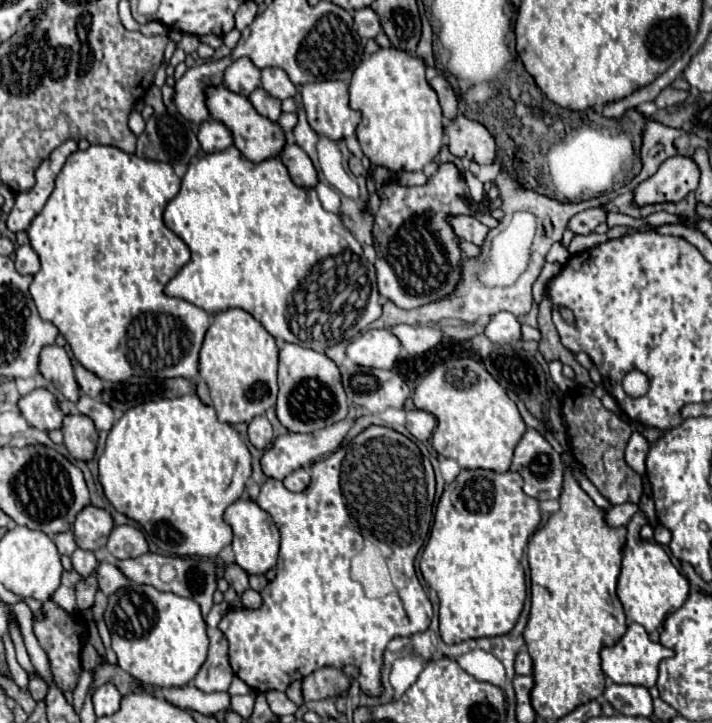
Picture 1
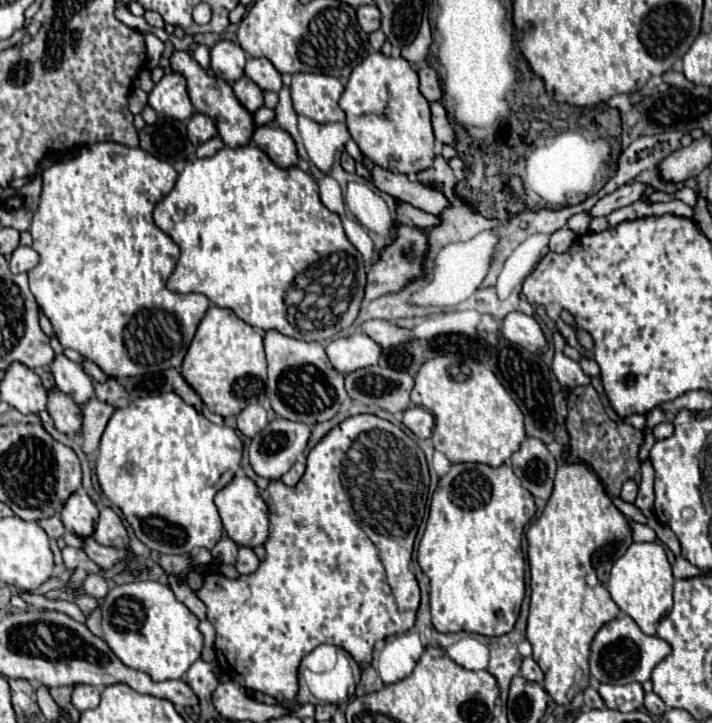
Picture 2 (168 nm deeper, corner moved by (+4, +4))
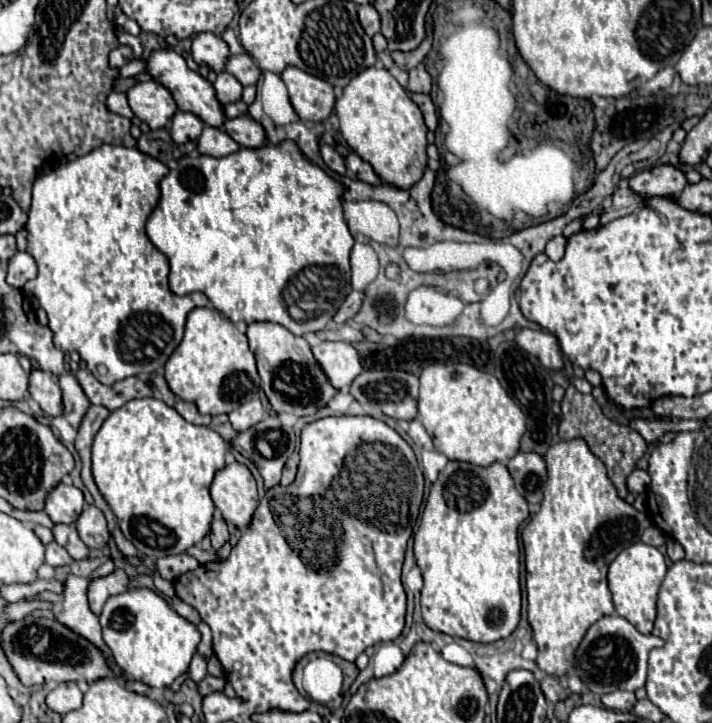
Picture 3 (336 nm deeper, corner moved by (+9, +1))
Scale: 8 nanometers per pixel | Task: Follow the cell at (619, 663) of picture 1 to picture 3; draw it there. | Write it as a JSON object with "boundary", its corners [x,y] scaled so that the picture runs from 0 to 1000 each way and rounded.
{"boundary":[[[854,851],[837,859],[826,876],[820,878],[812,900],[809,900],[809,934],[826,950],[826,956],[837,961],[848,961],[857,956],[879,953],[893,956],[907,945],[907,917],[910,903],[921,895],[930,895],[933,887],[921,878],[902,878],[871,851]]]}

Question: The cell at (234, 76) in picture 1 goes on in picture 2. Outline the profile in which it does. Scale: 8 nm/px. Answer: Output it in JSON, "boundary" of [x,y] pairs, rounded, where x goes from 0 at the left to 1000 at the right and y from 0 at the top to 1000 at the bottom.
{"boundary":[[[310,55],[302,64],[296,64],[294,72],[296,72],[296,97],[308,108],[327,116],[341,105],[347,77],[336,61],[324,55]]]}

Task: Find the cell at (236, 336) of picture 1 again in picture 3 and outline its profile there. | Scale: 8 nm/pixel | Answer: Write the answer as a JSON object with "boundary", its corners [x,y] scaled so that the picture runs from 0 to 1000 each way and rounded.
{"boundary":[[[301,425],[272,427],[261,444],[261,461],[233,502],[233,527],[244,546],[275,557],[281,571],[309,574],[334,566],[351,555],[365,535],[357,488],[348,480],[343,461]]]}

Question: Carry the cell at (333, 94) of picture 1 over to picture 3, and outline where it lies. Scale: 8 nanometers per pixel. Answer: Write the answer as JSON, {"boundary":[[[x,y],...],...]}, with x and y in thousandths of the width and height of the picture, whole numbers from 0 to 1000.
{"boundary":[[[402,93],[393,104],[404,120],[410,148],[421,167],[452,170],[469,151],[469,120],[441,104],[421,98],[419,93]]]}

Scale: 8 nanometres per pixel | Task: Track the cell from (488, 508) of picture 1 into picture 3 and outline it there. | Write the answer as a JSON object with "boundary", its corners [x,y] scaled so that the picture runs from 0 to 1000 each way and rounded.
{"boundary":[[[629,638],[610,665],[587,737],[581,740],[581,770],[596,798],[593,853],[607,873],[691,889],[713,881],[732,846],[730,757],[728,730],[742,715],[742,696],[725,679],[711,643],[691,640],[685,649],[649,638]]]}

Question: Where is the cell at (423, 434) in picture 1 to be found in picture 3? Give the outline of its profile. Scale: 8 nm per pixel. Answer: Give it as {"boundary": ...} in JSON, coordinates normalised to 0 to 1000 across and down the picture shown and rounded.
{"boundary":[[[584,577],[576,582],[576,593],[573,593],[573,602],[579,604],[579,610],[590,618],[590,621],[607,621],[607,607],[604,602],[598,599],[593,582]]]}

